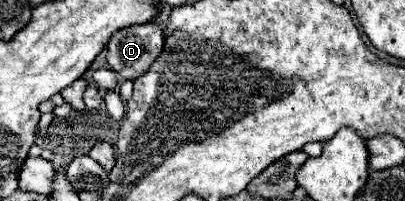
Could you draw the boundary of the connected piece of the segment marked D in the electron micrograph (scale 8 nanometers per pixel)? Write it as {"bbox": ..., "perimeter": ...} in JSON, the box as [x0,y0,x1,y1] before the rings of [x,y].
{"bbox":[106,23,164,79],"perimeter":[[[144,23],[120,29],[106,47],[110,69],[124,79],[138,79],[164,49],[164,33],[158,23]]]}

